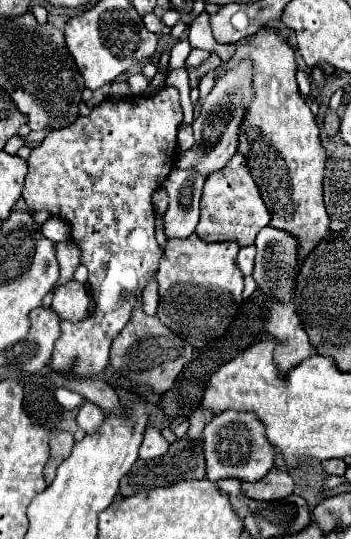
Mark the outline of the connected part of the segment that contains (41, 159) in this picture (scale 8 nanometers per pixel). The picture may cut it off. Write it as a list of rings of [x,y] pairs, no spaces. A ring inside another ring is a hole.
[[[166,87],[160,89],[156,95],[132,95],[132,97],[126,97],[126,99],[106,99],[102,105],[94,107],[92,113],[88,117],[78,117],[76,123],[72,127],[66,127],[66,129],[58,129],[58,131],[50,131],[46,135],[46,139],[32,149],[30,157],[28,157],[28,175],[24,179],[24,191],[22,191],[22,197],[24,201],[34,207],[36,211],[40,209],[48,209],[52,215],[56,217],[62,217],[66,219],[70,225],[72,225],[72,239],[74,243],[80,247],[82,251],[82,265],[88,267],[88,273],[90,273],[90,289],[92,289],[92,295],[96,295],[96,311],[94,315],[90,315],[88,319],[84,321],[78,321],[78,323],[70,323],[70,321],[62,321],[62,335],[60,339],[56,341],[56,347],[54,347],[54,353],[52,353],[52,369],[54,371],[60,371],[60,373],[72,373],[76,377],[94,377],[98,375],[106,365],[108,365],[108,353],[110,353],[110,345],[114,341],[114,337],[126,327],[126,323],[130,321],[132,317],[132,309],[134,309],[134,303],[136,303],[136,291],[144,289],[148,279],[156,275],[158,271],[158,263],[160,263],[160,257],[162,257],[162,249],[158,247],[156,243],[156,237],[154,237],[154,207],[152,207],[152,193],[162,187],[164,179],[168,177],[168,173],[172,171],[174,167],[174,161],[176,161],[176,133],[178,133],[178,127],[182,125],[182,107],[180,107],[180,99],[178,99],[178,89],[176,87]]]

